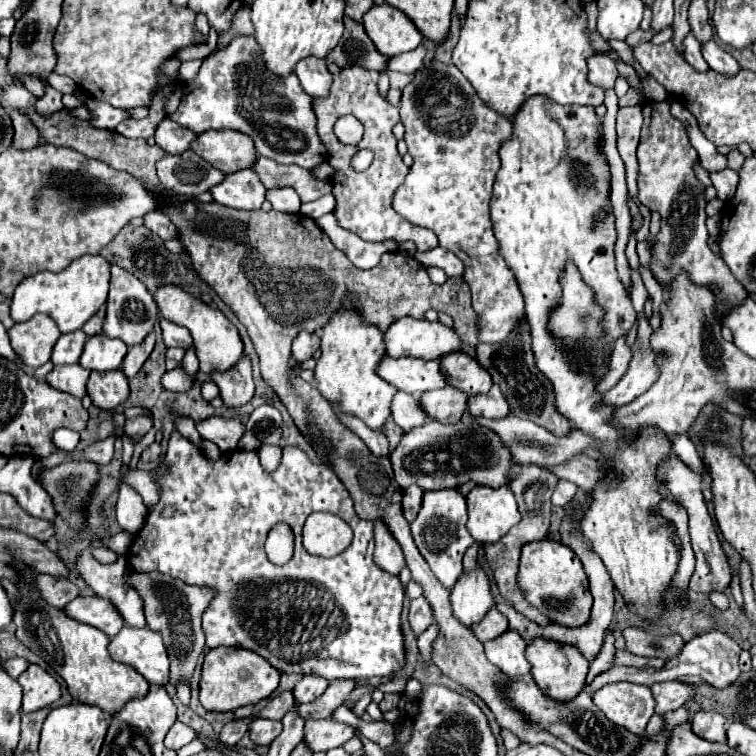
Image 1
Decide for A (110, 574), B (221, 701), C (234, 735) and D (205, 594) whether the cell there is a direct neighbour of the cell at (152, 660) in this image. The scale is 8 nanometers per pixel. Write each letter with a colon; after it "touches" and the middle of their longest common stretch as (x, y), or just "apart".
A: touches (135, 626)
B: apart
C: apart
D: touches (165, 648)

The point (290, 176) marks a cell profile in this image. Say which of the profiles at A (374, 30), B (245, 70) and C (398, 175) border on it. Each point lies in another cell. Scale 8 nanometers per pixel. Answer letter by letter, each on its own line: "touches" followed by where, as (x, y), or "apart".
A: apart
B: touches (286, 163)
C: touches (331, 186)

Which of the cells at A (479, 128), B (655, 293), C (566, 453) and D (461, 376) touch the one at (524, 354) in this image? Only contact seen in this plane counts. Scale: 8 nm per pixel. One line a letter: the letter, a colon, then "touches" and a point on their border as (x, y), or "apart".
A: touches (506, 336)
B: apart
C: touches (541, 425)
D: touches (484, 368)

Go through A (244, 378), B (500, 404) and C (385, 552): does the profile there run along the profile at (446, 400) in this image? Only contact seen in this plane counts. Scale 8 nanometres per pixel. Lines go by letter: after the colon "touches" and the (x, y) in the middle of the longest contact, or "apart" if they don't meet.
A: apart
B: touches (467, 403)
C: apart

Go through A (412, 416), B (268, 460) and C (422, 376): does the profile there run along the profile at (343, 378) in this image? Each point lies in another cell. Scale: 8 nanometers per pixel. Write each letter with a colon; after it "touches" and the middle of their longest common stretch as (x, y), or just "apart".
A: touches (391, 402)
B: apart
C: touches (383, 377)

